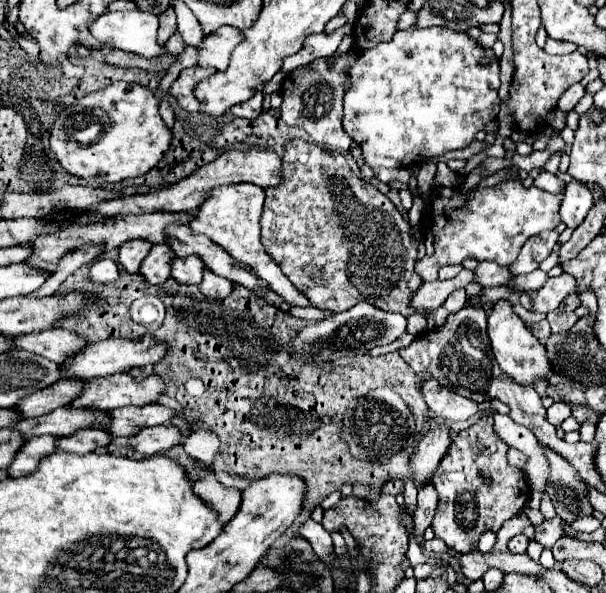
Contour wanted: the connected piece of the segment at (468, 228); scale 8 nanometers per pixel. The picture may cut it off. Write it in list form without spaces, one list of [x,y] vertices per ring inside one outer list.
[[[510,178],[492,188],[434,188],[430,202],[434,254],[432,258],[422,258],[415,264],[415,272],[422,280],[437,280],[442,266],[462,264],[466,258],[492,260],[500,266],[512,264],[530,236],[558,226],[562,194],[550,194],[536,186],[524,188],[518,178]]]

